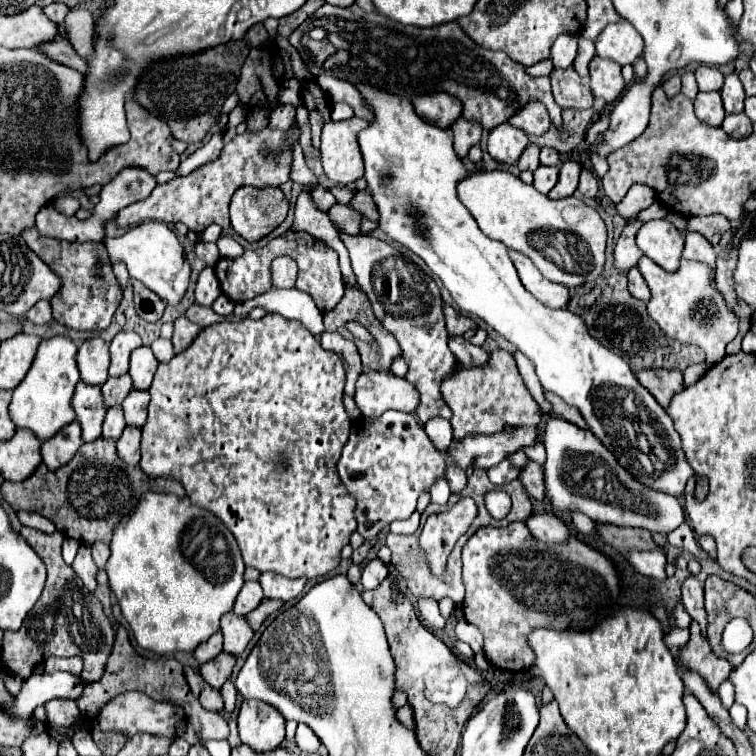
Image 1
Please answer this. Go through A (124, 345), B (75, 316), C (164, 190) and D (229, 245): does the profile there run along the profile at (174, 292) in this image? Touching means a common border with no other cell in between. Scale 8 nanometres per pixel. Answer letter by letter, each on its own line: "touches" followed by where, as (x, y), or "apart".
A: apart
B: touches (106, 253)
C: touches (156, 220)
D: apart

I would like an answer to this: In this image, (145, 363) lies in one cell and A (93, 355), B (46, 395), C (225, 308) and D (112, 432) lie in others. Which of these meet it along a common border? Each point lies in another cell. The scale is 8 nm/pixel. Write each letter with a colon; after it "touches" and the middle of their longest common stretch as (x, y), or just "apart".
A: apart
B: apart
C: apart
D: apart

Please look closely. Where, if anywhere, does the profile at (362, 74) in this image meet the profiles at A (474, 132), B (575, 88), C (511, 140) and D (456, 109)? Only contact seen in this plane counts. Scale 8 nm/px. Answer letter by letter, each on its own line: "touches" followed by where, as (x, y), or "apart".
A: touches (472, 121)
B: touches (552, 93)
C: touches (499, 125)
D: touches (446, 93)

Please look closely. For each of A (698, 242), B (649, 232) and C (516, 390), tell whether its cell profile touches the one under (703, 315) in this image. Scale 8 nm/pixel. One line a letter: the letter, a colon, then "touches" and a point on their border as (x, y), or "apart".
A: touches (699, 261)
B: touches (660, 265)
C: apart

